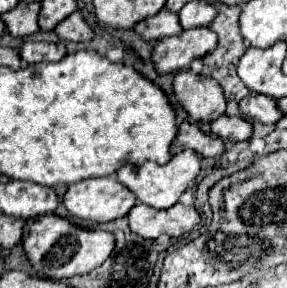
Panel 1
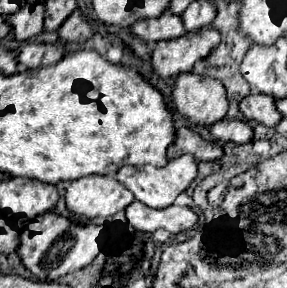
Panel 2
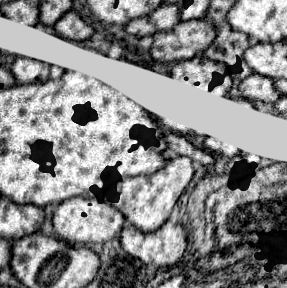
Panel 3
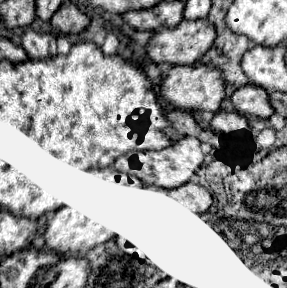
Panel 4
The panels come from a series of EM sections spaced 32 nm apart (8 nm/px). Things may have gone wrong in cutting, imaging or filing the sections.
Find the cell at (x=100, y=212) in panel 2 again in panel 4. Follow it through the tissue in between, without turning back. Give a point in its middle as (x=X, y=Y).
(x=76, y=227)

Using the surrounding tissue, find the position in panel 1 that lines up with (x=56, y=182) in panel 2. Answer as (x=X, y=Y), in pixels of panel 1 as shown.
(x=53, y=187)

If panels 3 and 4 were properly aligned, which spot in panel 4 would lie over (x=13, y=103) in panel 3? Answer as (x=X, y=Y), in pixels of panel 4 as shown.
(x=30, y=78)

